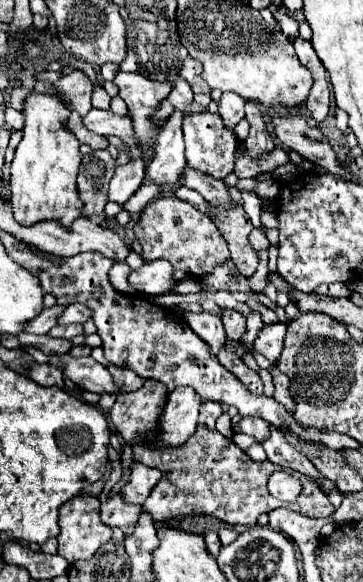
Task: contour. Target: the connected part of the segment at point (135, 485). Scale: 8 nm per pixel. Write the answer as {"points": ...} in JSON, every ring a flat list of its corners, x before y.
{"points":[[135,462,135,470,131,474,131,482,123,486,121,496,127,504,137,504,141,506,147,498,147,494,153,490,153,486,159,482,161,472,157,468,149,468,141,462]]}

